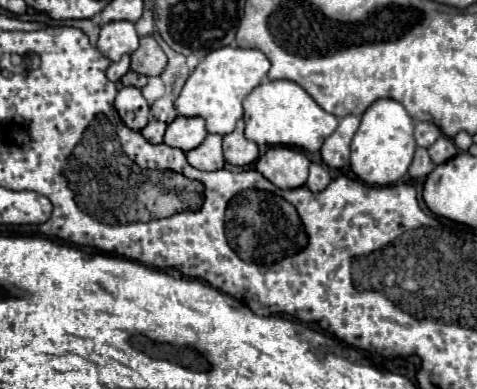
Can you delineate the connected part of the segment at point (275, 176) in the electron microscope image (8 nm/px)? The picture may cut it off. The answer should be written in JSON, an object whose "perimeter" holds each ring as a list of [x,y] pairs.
{"perimeter":[[[286,146],[268,148],[266,154],[256,162],[256,170],[282,190],[304,186],[308,178],[308,166],[310,160],[304,152]]]}

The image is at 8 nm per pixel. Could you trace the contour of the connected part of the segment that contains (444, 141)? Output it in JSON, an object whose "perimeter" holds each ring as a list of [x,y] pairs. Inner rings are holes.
{"perimeter":[[[440,136],[430,148],[428,148],[428,154],[432,158],[434,164],[444,164],[446,160],[454,158],[458,154],[458,148],[454,146],[454,140],[452,138],[446,138],[446,136]]]}

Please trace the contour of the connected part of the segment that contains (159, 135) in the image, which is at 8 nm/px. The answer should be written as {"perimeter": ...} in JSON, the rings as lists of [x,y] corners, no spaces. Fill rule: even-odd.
{"perimeter":[[[150,120],[148,126],[142,130],[142,136],[144,136],[150,144],[162,144],[164,132],[166,132],[166,124],[164,124],[164,122],[160,122],[160,120]]]}

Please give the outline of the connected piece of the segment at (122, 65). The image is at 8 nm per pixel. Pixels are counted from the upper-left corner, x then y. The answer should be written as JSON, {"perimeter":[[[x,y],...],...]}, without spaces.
{"perimeter":[[[122,56],[118,62],[114,62],[114,64],[110,64],[110,68],[108,68],[108,78],[112,80],[112,82],[118,82],[126,72],[130,70],[130,56]]]}

